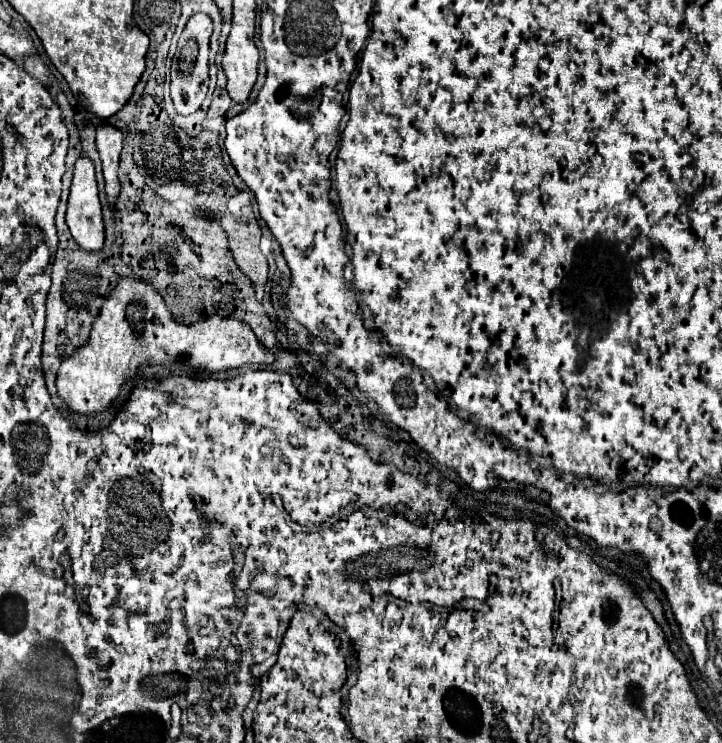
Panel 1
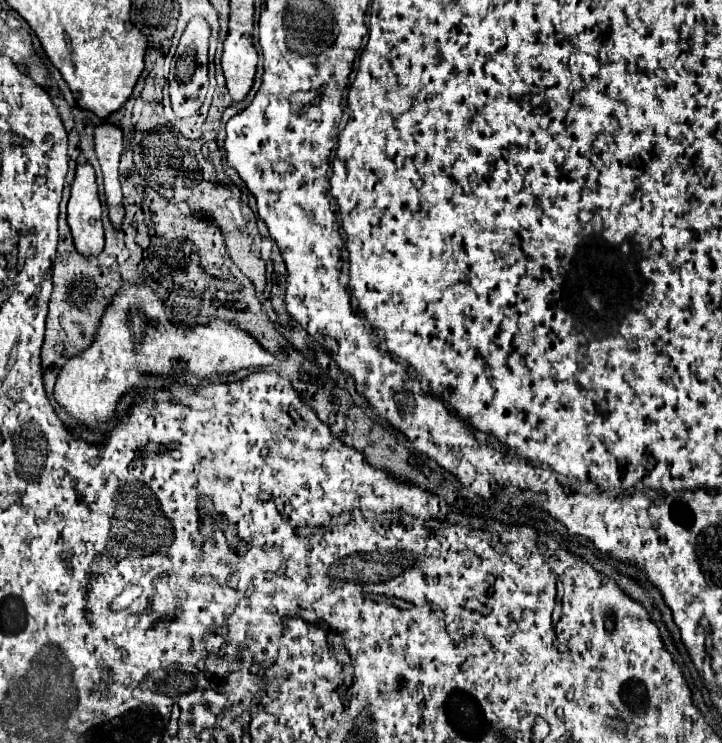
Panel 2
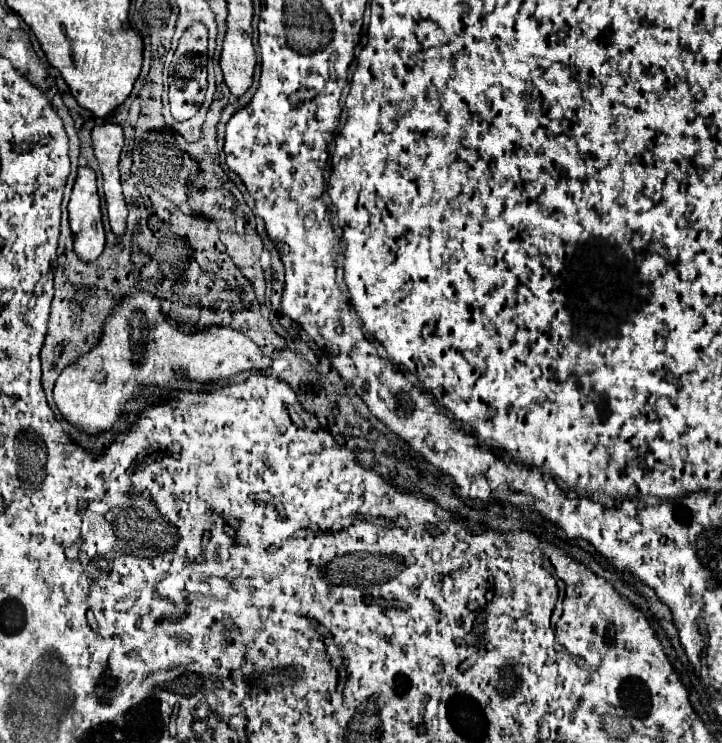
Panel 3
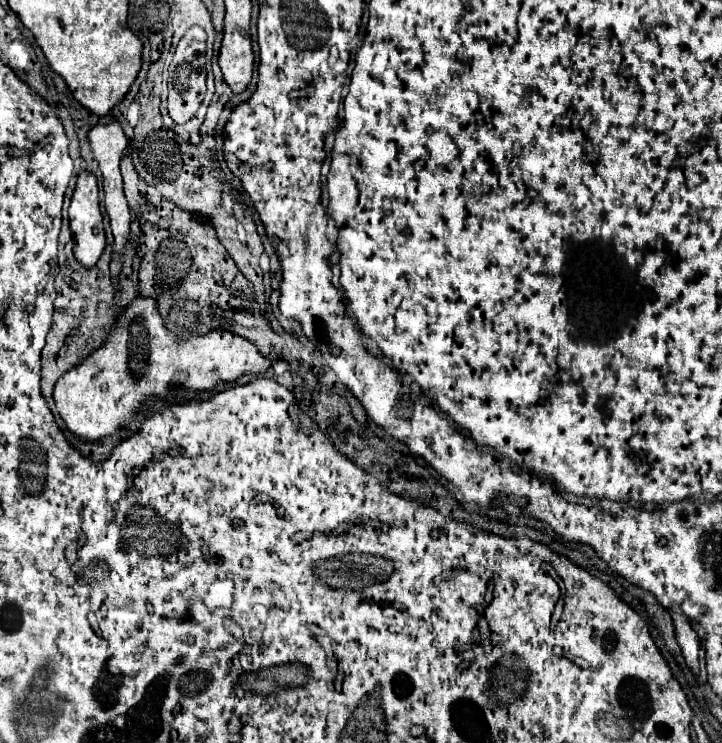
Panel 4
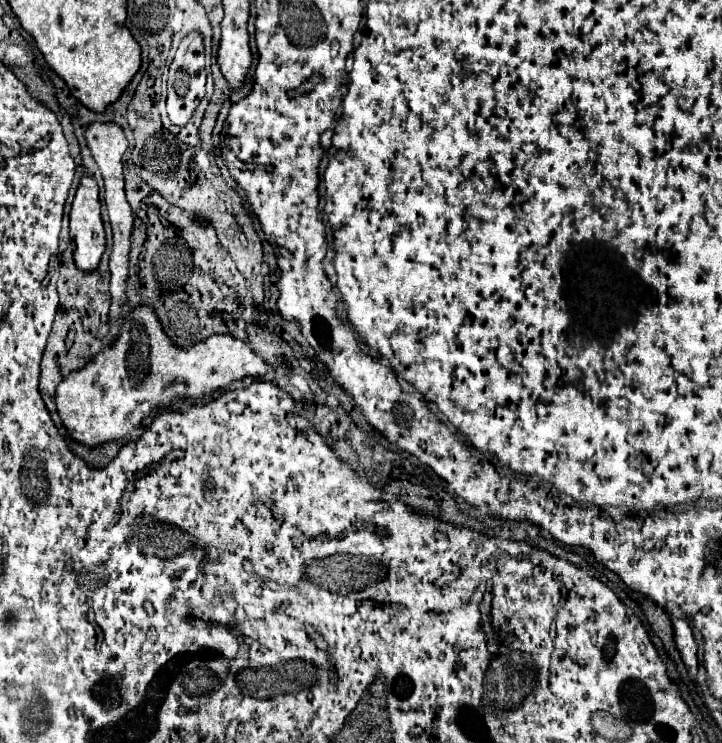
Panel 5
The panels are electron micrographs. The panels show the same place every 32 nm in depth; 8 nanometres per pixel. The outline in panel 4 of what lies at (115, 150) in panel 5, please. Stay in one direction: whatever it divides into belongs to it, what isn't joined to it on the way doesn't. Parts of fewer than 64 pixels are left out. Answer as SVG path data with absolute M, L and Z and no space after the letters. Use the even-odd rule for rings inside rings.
M118 122L94 126L88 138L100 168L120 168L120 158L124 148L128 146L128 140Z

